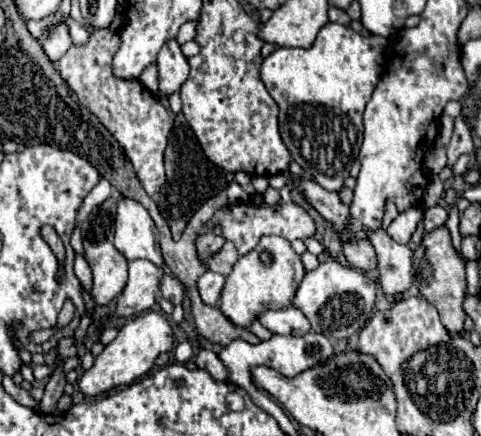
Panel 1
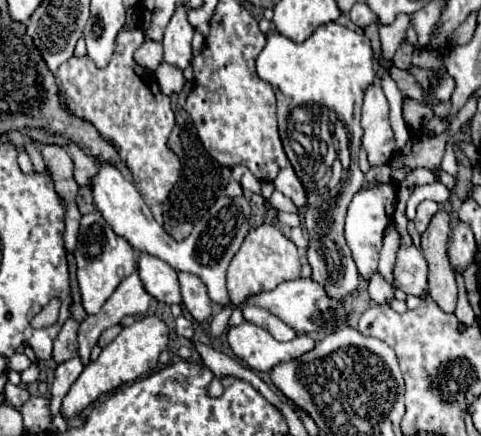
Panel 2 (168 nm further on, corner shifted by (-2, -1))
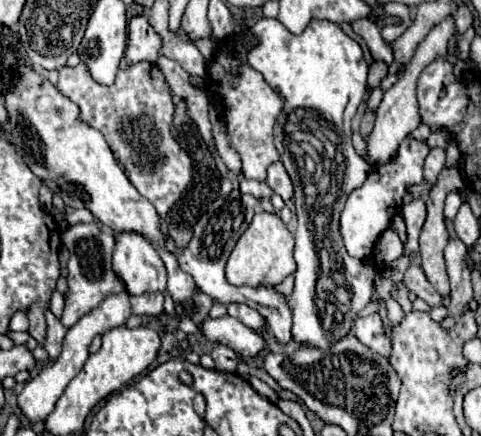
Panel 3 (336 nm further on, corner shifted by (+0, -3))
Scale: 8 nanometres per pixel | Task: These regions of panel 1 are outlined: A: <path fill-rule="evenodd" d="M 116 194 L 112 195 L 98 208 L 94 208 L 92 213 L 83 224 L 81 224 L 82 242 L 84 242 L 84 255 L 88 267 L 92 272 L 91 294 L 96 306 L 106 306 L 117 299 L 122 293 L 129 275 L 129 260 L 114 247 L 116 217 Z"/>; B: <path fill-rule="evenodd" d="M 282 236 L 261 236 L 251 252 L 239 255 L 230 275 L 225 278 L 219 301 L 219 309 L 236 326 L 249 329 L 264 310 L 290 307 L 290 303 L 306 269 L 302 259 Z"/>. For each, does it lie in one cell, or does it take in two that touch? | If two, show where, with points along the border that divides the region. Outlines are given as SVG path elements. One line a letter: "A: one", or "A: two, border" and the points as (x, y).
A: one
B: one

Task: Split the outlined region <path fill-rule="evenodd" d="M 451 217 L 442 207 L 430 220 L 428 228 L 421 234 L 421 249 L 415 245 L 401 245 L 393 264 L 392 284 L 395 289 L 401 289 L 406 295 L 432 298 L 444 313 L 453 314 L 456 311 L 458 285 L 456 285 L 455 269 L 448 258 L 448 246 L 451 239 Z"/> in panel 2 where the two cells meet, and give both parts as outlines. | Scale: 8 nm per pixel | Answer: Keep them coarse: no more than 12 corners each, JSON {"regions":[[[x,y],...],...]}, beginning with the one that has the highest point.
{"regions":[[[442,207],[421,234],[426,297],[444,313],[457,307],[448,258],[450,221]],[[401,245],[392,284],[426,297],[428,264],[415,245]]]}

